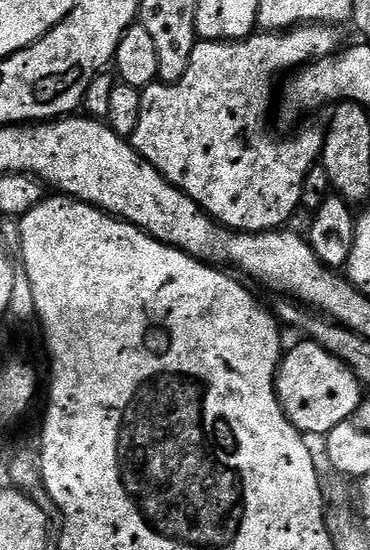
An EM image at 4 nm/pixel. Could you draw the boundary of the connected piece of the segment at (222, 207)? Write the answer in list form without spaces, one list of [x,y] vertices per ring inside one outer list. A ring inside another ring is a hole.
[[[305,23],[303,25],[297,25],[290,29],[285,29],[283,31],[256,31],[253,32],[250,37],[243,37],[240,41],[205,41],[203,39],[197,40],[194,51],[190,51],[190,67],[186,67],[186,75],[182,75],[180,81],[174,81],[171,83],[153,83],[147,85],[145,89],[142,90],[142,119],[138,119],[138,131],[134,131],[134,135],[130,139],[130,144],[137,153],[141,153],[147,161],[149,161],[159,173],[166,178],[171,185],[176,185],[179,189],[184,192],[190,199],[194,199],[196,204],[212,218],[213,221],[219,223],[223,228],[234,229],[241,233],[266,233],[269,231],[275,231],[281,227],[287,226],[288,220],[295,215],[296,209],[301,208],[300,200],[302,199],[302,183],[306,183],[306,175],[310,171],[310,167],[314,167],[321,160],[322,154],[324,152],[324,129],[318,127],[318,129],[300,129],[296,133],[296,137],[275,137],[272,134],[272,129],[268,126],[268,108],[273,108],[274,105],[274,89],[272,93],[272,84],[276,81],[276,76],[279,73],[287,74],[289,71],[295,71],[300,68],[301,65],[306,65],[310,61],[315,61],[317,57],[328,57],[331,53],[337,52],[341,48],[342,42],[340,42],[340,33],[335,24],[332,23]]]

